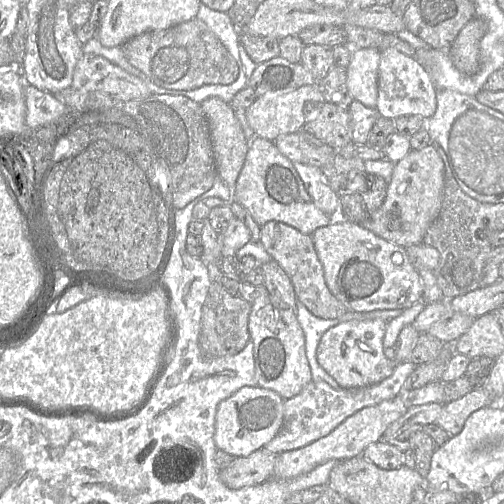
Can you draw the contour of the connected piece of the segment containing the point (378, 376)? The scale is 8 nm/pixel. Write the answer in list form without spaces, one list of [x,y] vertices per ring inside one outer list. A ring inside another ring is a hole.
[[[381,319],[350,320],[324,332],[316,350],[317,361],[341,388],[377,384],[392,375],[396,363],[385,356],[383,346],[386,323]]]

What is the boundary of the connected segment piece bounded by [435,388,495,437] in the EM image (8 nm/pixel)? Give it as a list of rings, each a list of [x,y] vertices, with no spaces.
[[[476,388],[463,397],[443,404],[435,424],[443,428],[451,437],[459,434],[467,418],[475,411],[494,405],[495,401],[483,388]]]

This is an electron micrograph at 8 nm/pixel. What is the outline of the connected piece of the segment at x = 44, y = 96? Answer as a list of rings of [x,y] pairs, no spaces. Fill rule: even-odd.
[[[32,85],[24,87],[26,104],[25,123],[29,128],[37,128],[61,116],[67,106],[54,94],[44,92]]]

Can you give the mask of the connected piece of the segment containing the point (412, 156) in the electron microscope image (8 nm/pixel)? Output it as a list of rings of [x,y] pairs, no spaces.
[[[432,143],[421,149],[411,149],[405,157],[394,163],[387,181],[387,192],[382,205],[361,225],[377,236],[404,248],[423,243],[425,233],[439,213],[444,189],[444,164]]]

